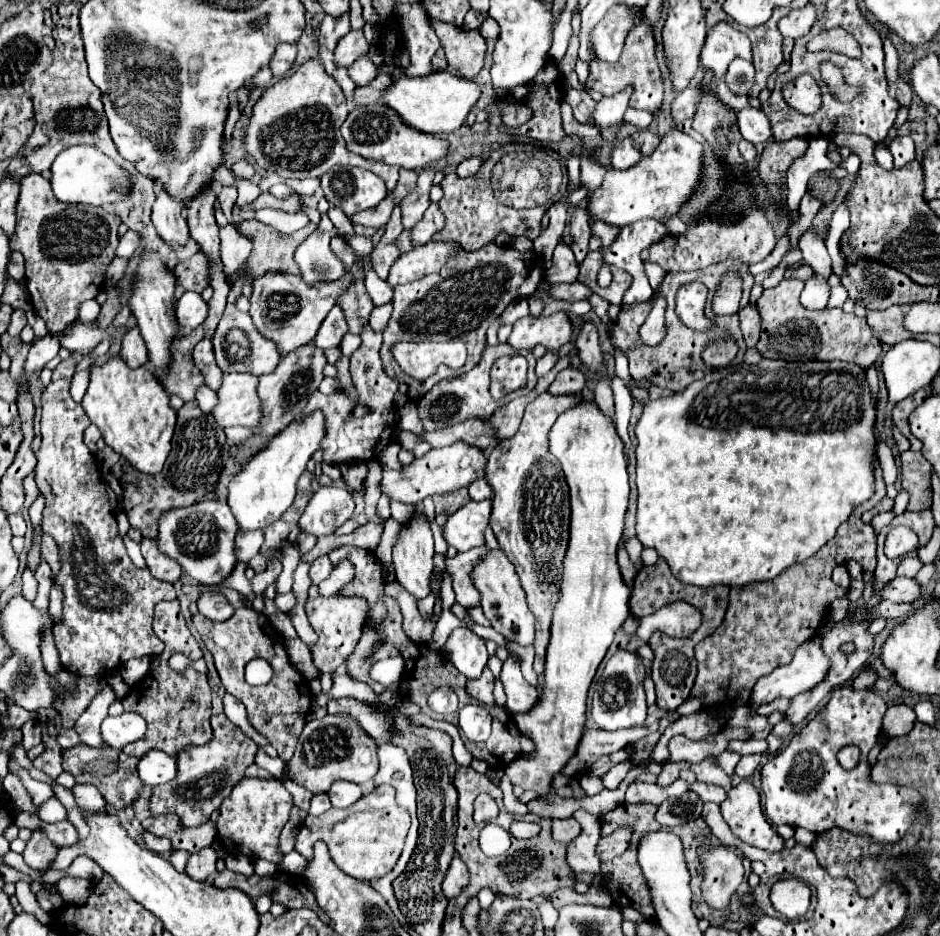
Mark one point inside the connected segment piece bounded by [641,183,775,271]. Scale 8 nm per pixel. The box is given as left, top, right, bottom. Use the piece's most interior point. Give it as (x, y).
(735, 229)

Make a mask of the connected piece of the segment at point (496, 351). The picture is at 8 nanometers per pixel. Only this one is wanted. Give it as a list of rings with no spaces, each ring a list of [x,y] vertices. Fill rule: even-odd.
[[[501,343],[497,347],[487,347],[483,351],[483,357],[481,361],[471,369],[467,371],[465,375],[461,377],[455,377],[455,379],[443,379],[439,381],[421,401],[419,401],[419,415],[423,419],[423,425],[425,425],[425,431],[435,431],[435,429],[445,429],[449,425],[455,425],[455,423],[461,423],[465,419],[471,419],[471,417],[483,417],[487,419],[489,415],[493,415],[499,407],[507,405],[509,399],[493,399],[489,395],[489,369],[491,365],[495,363],[495,359],[503,357],[503,355],[513,355],[515,349],[509,347],[509,343]]]

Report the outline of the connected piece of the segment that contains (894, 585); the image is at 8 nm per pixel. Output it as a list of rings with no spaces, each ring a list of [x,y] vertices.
[[[895,577],[887,587],[883,587],[883,601],[893,601],[893,603],[911,603],[921,597],[921,587],[915,583],[915,579],[905,579],[905,577]]]

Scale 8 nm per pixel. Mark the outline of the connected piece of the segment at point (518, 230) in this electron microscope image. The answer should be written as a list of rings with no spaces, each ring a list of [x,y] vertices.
[[[495,151],[489,159],[483,161],[483,167],[467,179],[459,179],[455,173],[447,173],[441,189],[443,189],[443,199],[439,203],[439,209],[445,215],[445,227],[439,231],[433,239],[435,241],[457,241],[465,251],[477,251],[479,247],[491,243],[499,233],[507,233],[511,237],[529,237],[531,241],[537,239],[543,233],[541,219],[545,213],[545,207],[535,207],[535,209],[511,209],[503,203],[499,203],[493,195],[491,189],[491,169],[499,161],[499,151]]]

